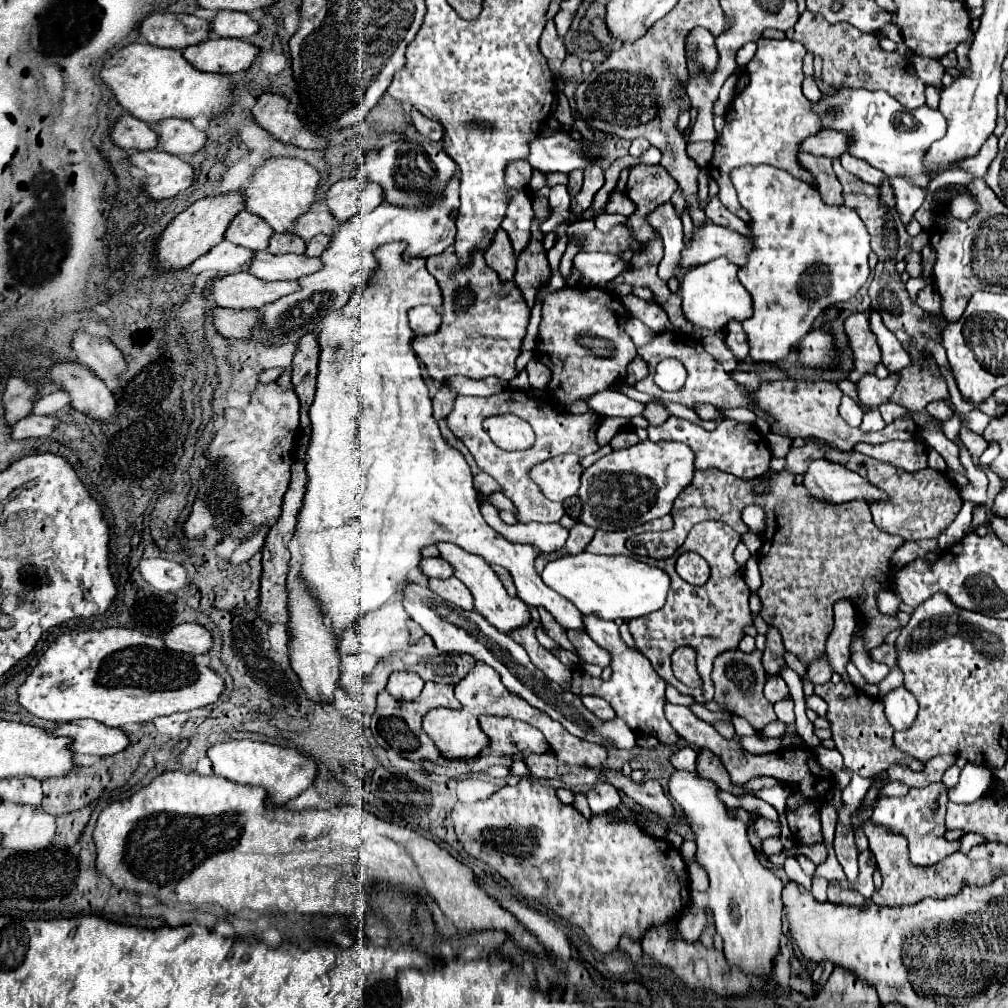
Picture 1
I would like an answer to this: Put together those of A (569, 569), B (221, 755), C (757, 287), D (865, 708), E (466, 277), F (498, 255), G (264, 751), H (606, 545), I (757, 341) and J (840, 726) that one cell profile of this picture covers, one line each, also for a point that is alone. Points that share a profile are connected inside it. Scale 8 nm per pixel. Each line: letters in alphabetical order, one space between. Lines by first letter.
A
B G
C I
D J
E
F
H

